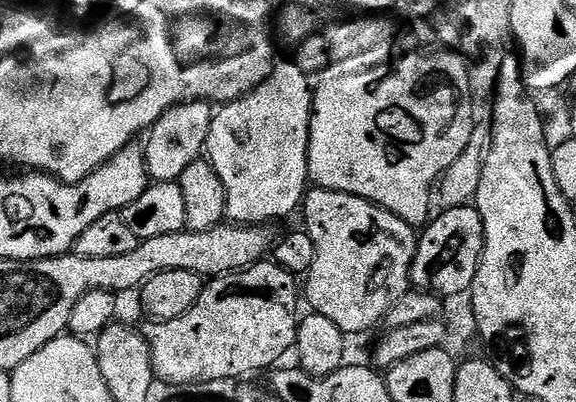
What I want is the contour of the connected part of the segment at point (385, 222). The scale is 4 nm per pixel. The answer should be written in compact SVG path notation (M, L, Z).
M310 188L306 191L306 197L300 207L301 213L306 213L306 223L304 229L308 236L312 236L312 245L316 247L316 260L312 260L312 268L304 275L304 298L310 301L309 309L320 316L328 316L328 320L332 320L332 324L336 324L336 328L340 328L343 334L353 336L353 334L362 334L365 330L373 328L377 322L381 323L391 306L394 299L404 296L406 291L411 289L410 266L414 262L416 256L416 248L418 247L419 235L416 233L415 227L409 226L404 220L400 220L400 216L396 216L392 212L388 212L384 208L380 208L375 202L364 200L360 196L352 196L344 192L336 192L335 190L323 190L321 188Z

